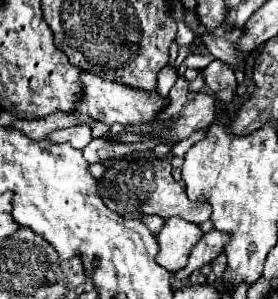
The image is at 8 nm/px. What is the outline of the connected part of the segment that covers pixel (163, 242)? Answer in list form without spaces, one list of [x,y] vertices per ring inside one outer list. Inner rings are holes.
[[[169,218],[157,236],[159,254],[157,262],[169,272],[179,272],[189,260],[189,252],[201,240],[203,230],[181,218]]]

